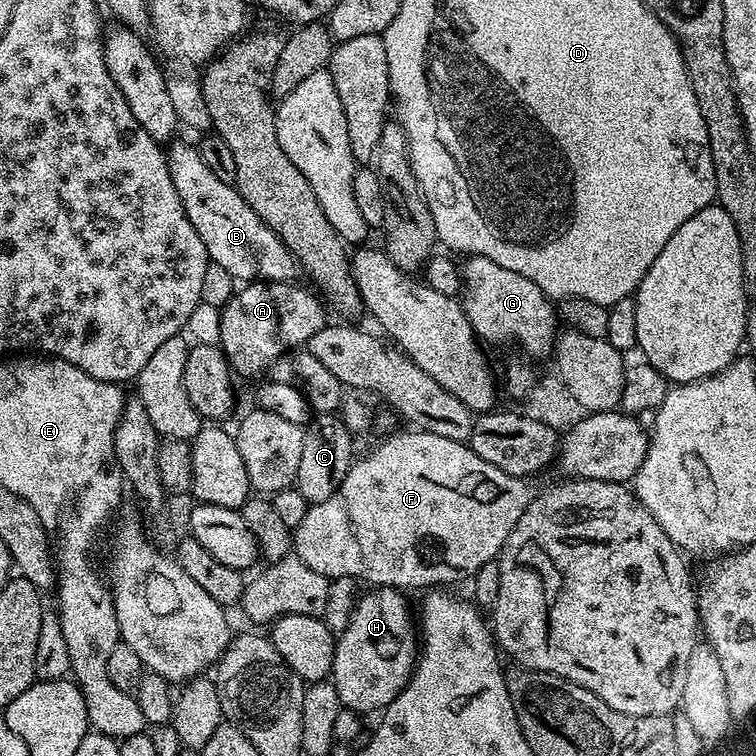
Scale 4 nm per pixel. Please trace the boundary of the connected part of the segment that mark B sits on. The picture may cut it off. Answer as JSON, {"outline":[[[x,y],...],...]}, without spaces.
{"outline":[[[179,140],[169,143],[166,148],[170,182],[174,182],[174,190],[178,190],[190,226],[198,230],[198,238],[202,238],[202,246],[206,246],[209,261],[222,266],[222,270],[226,270],[236,282],[295,281],[302,269],[282,238],[278,238],[278,234],[274,234],[274,230],[250,210],[235,186],[221,182],[206,167],[195,143]]]}

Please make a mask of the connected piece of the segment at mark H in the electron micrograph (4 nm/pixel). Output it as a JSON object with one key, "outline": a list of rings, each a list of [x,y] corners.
{"outline":[[[373,587],[357,602],[344,633],[339,633],[330,683],[345,709],[357,714],[376,711],[379,713],[387,708],[390,702],[394,702],[394,698],[412,677],[412,669],[415,668],[418,659],[418,628],[414,623],[413,609],[412,612],[408,609],[404,596],[403,591],[395,588]]]}

